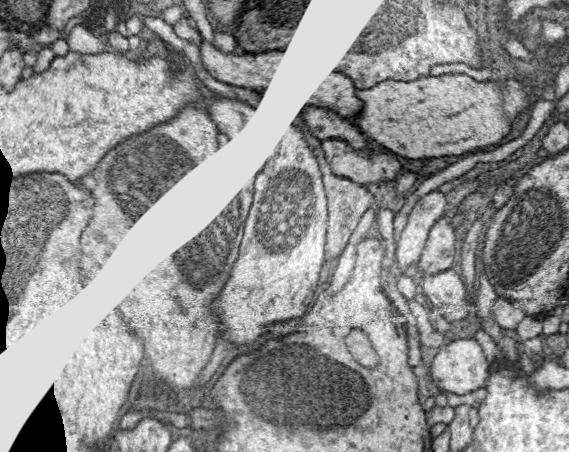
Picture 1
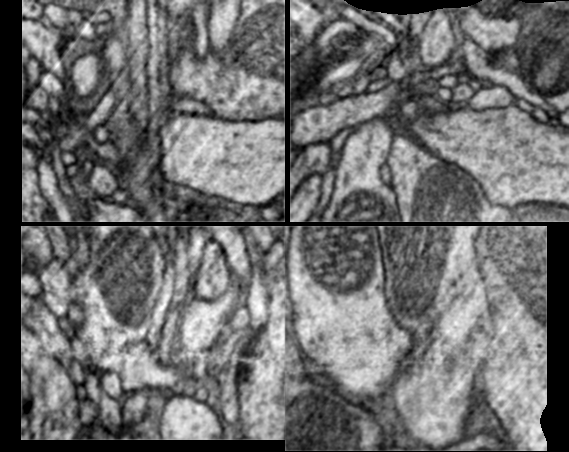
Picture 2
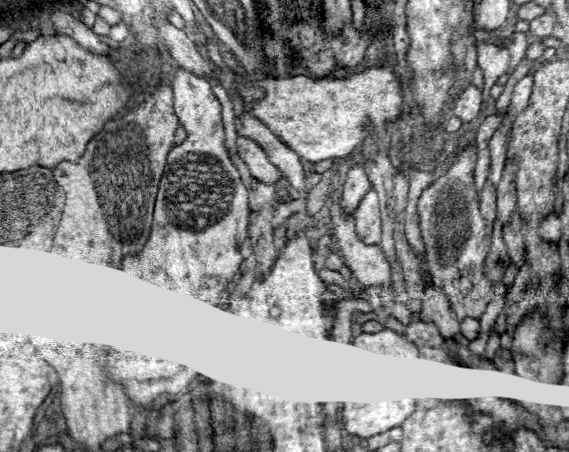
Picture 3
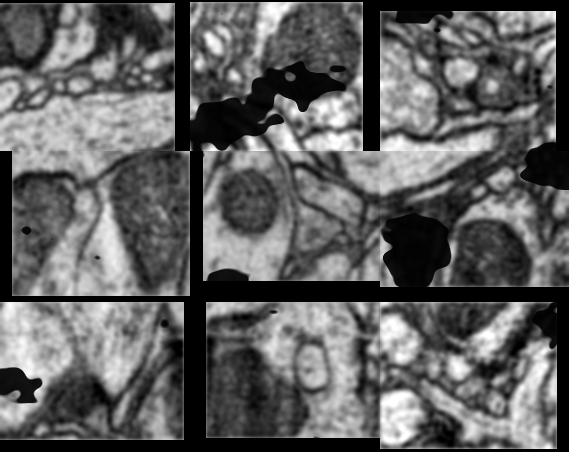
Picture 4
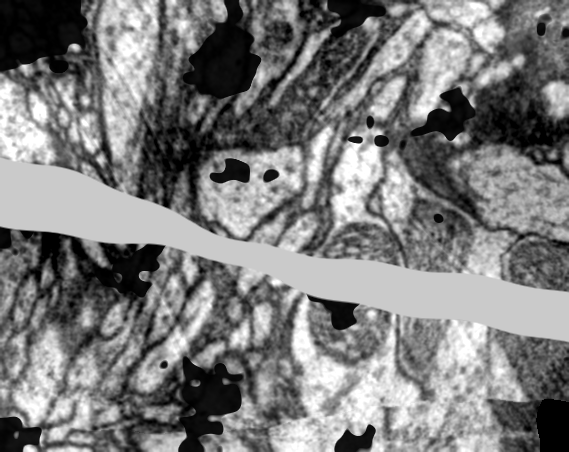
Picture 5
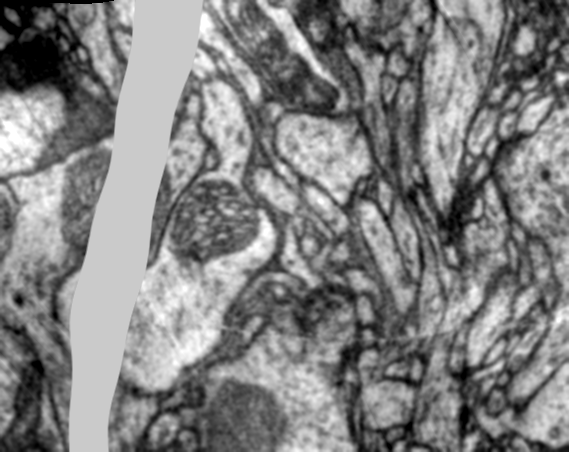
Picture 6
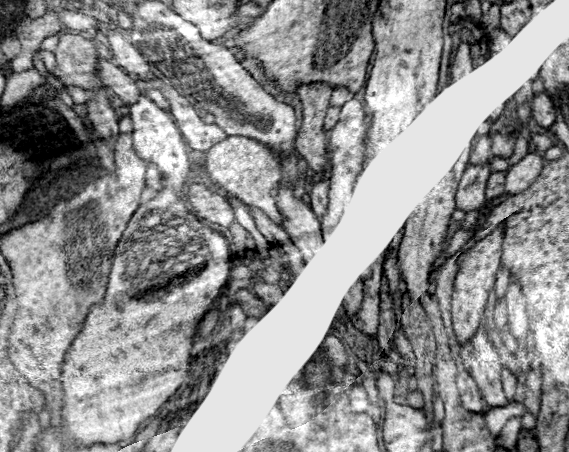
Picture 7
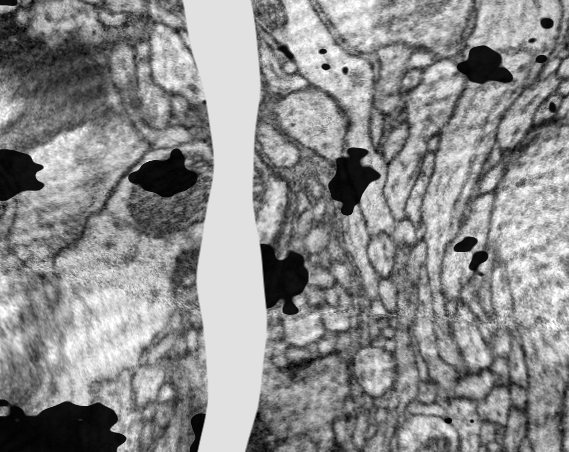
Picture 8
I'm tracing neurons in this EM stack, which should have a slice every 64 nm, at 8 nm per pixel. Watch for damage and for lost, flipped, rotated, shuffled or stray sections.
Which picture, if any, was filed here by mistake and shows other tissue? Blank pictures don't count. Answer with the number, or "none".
none

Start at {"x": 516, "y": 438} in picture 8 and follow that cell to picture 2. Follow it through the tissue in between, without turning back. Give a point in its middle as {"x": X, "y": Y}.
{"x": 87, "y": 410}

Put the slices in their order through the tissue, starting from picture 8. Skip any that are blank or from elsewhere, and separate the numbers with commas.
8, 7, 6, 5, 3, 2, 1, 4

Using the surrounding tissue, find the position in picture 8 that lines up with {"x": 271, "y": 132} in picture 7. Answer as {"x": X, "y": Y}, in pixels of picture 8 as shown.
{"x": 347, "y": 84}

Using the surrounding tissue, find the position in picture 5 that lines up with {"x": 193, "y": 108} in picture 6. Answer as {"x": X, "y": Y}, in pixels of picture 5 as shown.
{"x": 393, "y": 144}

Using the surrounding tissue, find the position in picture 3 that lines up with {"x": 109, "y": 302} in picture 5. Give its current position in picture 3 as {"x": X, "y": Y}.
{"x": 425, "y": 209}

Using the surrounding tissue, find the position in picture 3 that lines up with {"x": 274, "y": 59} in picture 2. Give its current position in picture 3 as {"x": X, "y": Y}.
{"x": 294, "y": 16}

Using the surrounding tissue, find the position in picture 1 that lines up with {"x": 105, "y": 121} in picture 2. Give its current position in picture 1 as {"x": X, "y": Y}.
{"x": 540, "y": 79}

